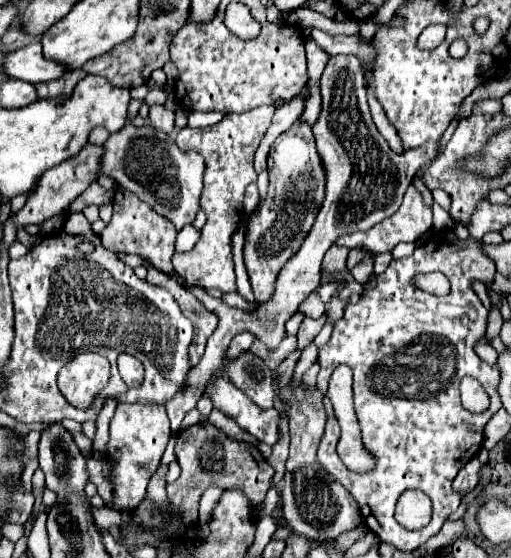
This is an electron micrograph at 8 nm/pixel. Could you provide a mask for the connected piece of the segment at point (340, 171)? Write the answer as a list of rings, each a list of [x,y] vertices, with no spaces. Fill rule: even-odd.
[[[330,56],[320,88],[322,112],[312,130],[320,160],[324,162],[326,196],[304,244],[280,270],[272,298],[260,304],[260,320],[268,318],[268,324],[260,324],[260,340],[270,352],[274,352],[284,340],[286,320],[318,286],[320,264],[326,250],[336,242],[336,238],[358,230],[370,230],[374,224],[392,216],[398,210],[414,172],[422,166],[422,160],[432,160],[438,148],[438,142],[426,142],[414,150],[406,150],[404,154],[390,150],[370,118],[366,102],[366,76],[356,56]]]

